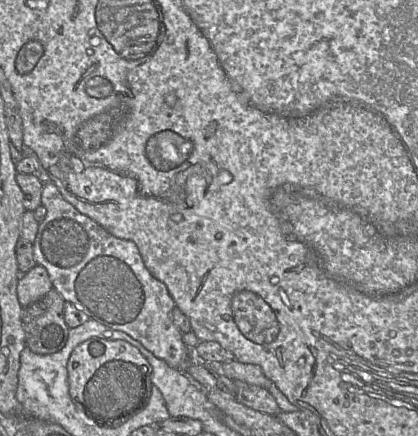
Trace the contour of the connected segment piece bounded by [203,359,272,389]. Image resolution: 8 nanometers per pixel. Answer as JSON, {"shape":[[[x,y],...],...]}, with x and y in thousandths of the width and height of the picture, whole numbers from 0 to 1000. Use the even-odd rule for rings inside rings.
{"shape":[[[565,823],[541,830],[490,828],[486,830],[486,837],[555,872],[574,872],[636,892],[641,892],[646,878],[651,878],[651,874],[634,862],[620,839],[579,833]]]}

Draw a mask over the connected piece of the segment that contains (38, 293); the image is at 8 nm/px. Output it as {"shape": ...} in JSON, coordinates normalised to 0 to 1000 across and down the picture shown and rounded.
{"shape":[[[89,606],[67,624],[48,628],[41,654],[45,695],[62,704],[103,683],[124,661],[112,619]]]}

